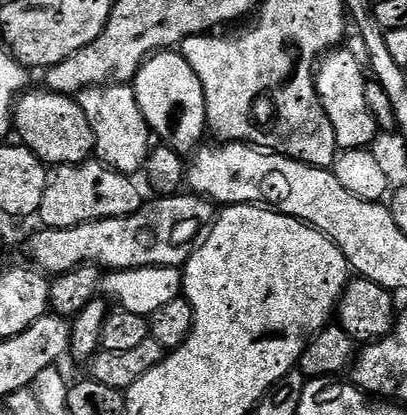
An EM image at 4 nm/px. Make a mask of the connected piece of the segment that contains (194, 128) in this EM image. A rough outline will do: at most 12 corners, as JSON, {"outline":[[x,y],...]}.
{"outline":[[174,49],[132,84],[151,132],[180,154],[207,134],[200,77]]}

